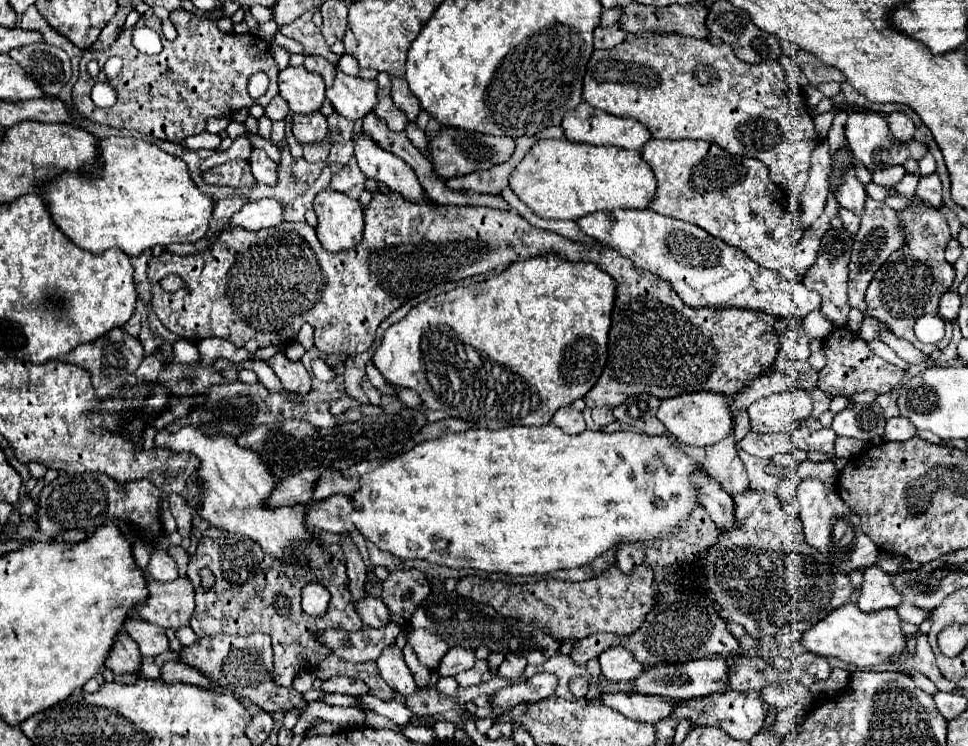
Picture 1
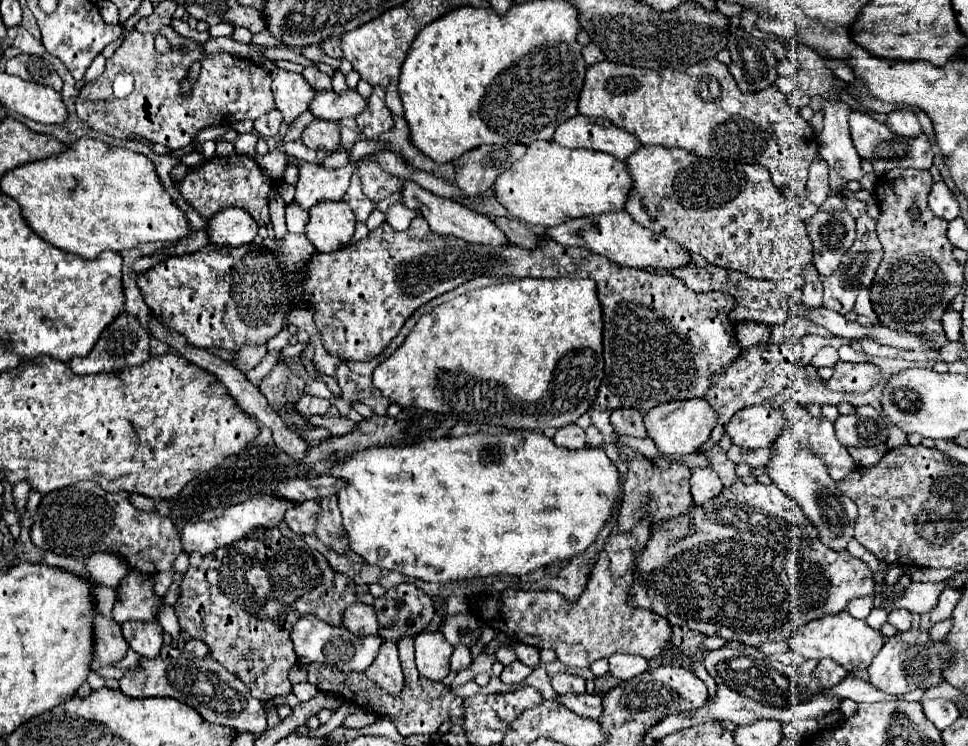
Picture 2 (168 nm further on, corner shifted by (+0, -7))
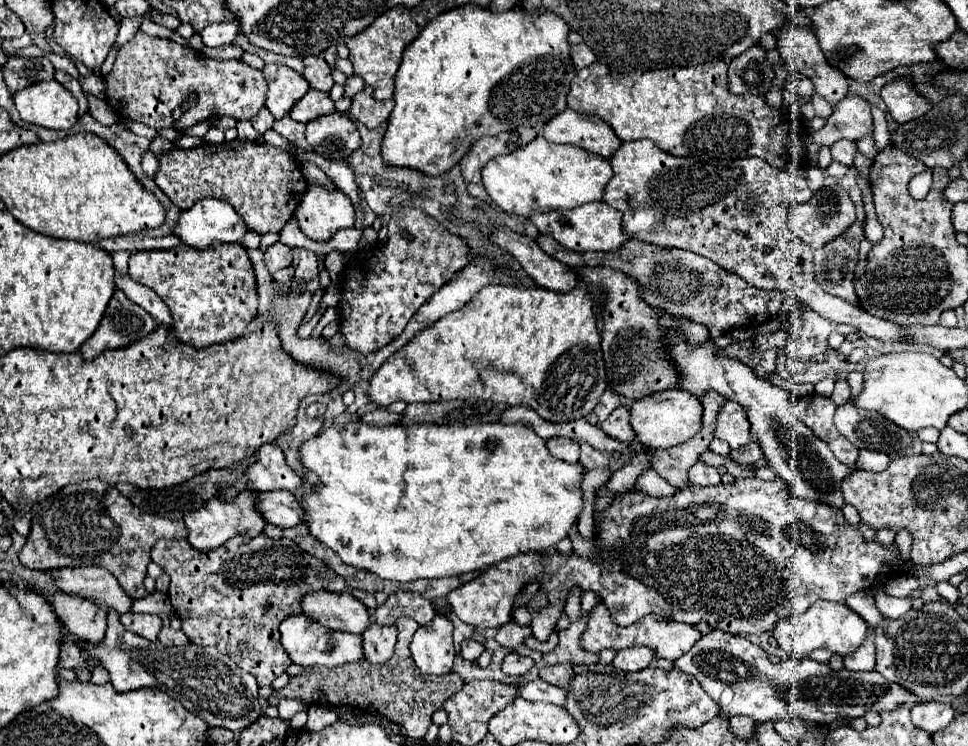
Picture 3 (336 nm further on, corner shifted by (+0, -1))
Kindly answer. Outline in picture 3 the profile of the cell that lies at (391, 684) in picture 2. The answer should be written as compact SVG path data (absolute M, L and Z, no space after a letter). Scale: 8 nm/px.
M371 624L363 632L363 648L365 648L365 658L373 662L375 666L385 666L389 658L393 656L397 642L397 628L395 626L379 626Z

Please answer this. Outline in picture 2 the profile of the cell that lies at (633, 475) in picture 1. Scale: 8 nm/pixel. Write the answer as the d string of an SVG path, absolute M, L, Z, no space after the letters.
M511 430L507 434L473 434L459 438L439 438L425 440L411 446L371 446L367 450L355 452L345 458L339 466L329 470L329 476L345 480L345 488L337 492L337 506L343 516L343 530L349 540L349 550L359 554L367 564L379 566L383 570L393 570L405 576L421 578L425 582L447 584L455 580L481 578L491 574L529 574L537 568L543 568L555 560L565 560L567 556L577 556L585 552L597 538L599 530L605 526L609 516L613 514L615 500L619 498L619 470L607 458L601 448L583 448L579 452L569 452L557 448L551 438L541 432L531 430Z

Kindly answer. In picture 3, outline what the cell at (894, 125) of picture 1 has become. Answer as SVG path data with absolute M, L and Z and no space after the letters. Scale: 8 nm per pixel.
M895 80L895 82L887 84L881 90L881 98L887 104L887 110L889 110L889 114L893 116L893 120L897 124L905 124L905 122L917 120L929 110L927 100L923 100L911 88L909 80Z

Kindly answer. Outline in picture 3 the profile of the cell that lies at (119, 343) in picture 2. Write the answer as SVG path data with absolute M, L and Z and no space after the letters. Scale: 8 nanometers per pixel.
M115 290L111 302L107 304L105 318L95 334L79 348L79 354L93 360L107 348L125 348L149 336L155 328L157 324L143 308L129 302L121 290Z

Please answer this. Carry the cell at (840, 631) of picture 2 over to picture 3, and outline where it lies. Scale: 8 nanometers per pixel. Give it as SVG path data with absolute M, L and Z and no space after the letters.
M821 600L821 602L815 602L805 614L799 614L799 616L791 614L789 618L779 620L775 626L775 640L787 654L795 658L805 658L817 648L825 648L839 656L849 656L865 642L867 632L869 632L867 622L857 612L853 612L847 604Z

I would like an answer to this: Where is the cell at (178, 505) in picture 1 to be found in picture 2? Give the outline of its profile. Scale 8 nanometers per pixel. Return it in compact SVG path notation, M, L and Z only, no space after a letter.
M129 494L129 501L135 506L138 510L151 512L154 511L155 502L153 499L140 495L140 494Z

